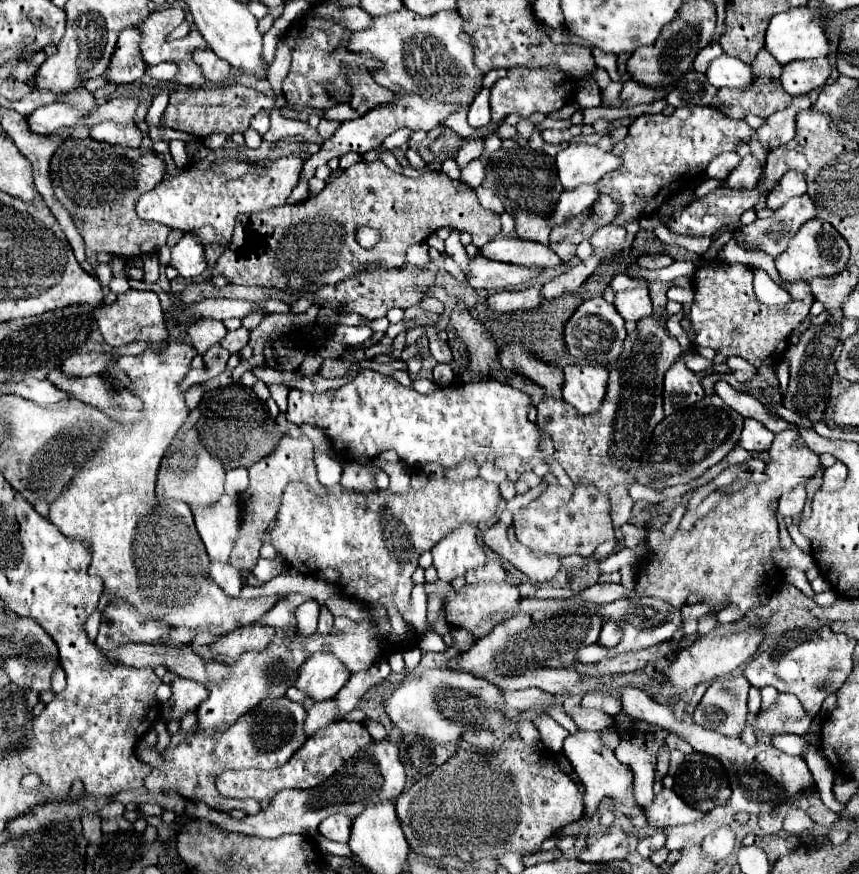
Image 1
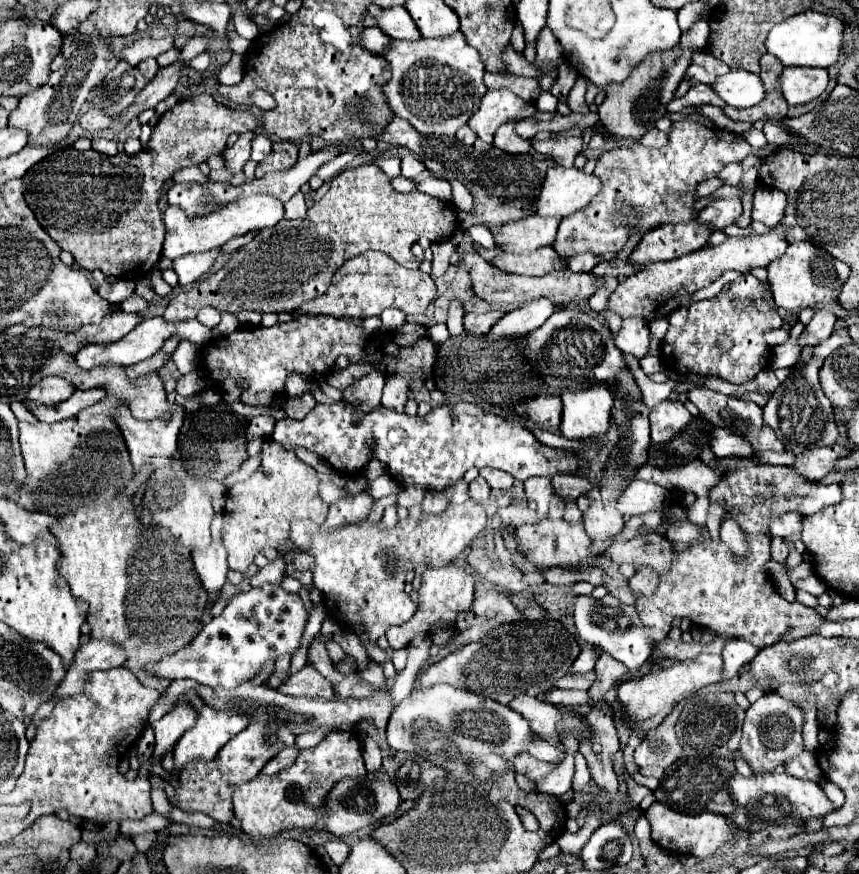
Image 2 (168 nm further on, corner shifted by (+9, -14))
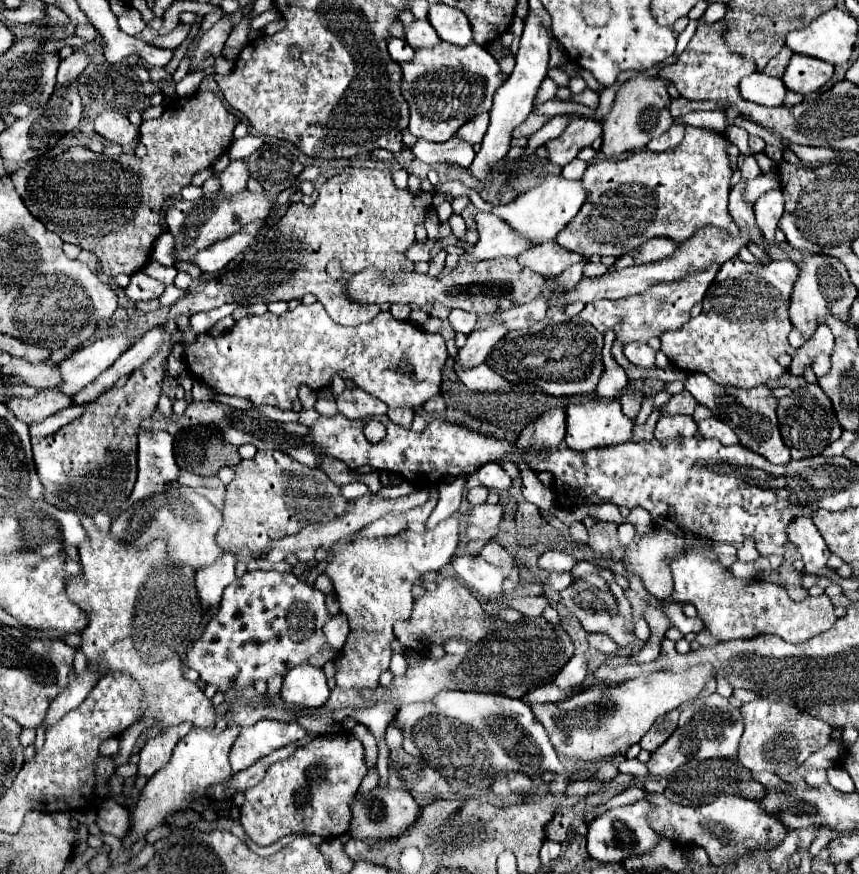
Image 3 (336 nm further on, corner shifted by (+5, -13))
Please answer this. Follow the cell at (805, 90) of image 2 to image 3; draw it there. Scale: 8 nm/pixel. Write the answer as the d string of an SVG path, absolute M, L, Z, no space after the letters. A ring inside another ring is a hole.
M792 55L782 81L790 91L808 95L824 87L826 81L830 81L832 71L834 67L830 63L822 63L820 59L808 55Z

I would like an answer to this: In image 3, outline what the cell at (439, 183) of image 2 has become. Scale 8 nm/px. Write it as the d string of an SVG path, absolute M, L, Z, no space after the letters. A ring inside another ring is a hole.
M554 175L546 177L538 187L526 191L524 195L518 195L512 203L498 205L498 207L490 207L474 189L460 185L460 182L456 180L446 182L439 193L450 195L453 199L458 198L458 195L468 195L470 201L480 211L490 211L490 213L498 215L502 221L506 221L510 225L510 229L514 229L514 233L518 233L530 245L554 241L558 231L562 231L562 227L566 227L576 217L576 213L580 211L584 199L586 199L586 189L582 187L582 181L568 181L564 177L554 177Z

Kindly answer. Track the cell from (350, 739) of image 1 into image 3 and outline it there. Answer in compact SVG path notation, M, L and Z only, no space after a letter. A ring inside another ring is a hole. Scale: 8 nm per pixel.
M352 733L314 737L288 759L272 763L264 779L244 793L246 803L240 807L240 823L258 845L270 845L290 833L312 833L324 839L338 837L348 831L350 803L366 771L364 747Z

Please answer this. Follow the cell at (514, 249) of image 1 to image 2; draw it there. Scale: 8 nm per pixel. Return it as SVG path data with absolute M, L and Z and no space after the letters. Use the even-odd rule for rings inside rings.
M552 246L538 248L528 254L510 254L510 252L498 252L490 264L502 272L510 274L526 274L526 276L544 276L554 270L560 270L564 266L564 260L554 252Z

